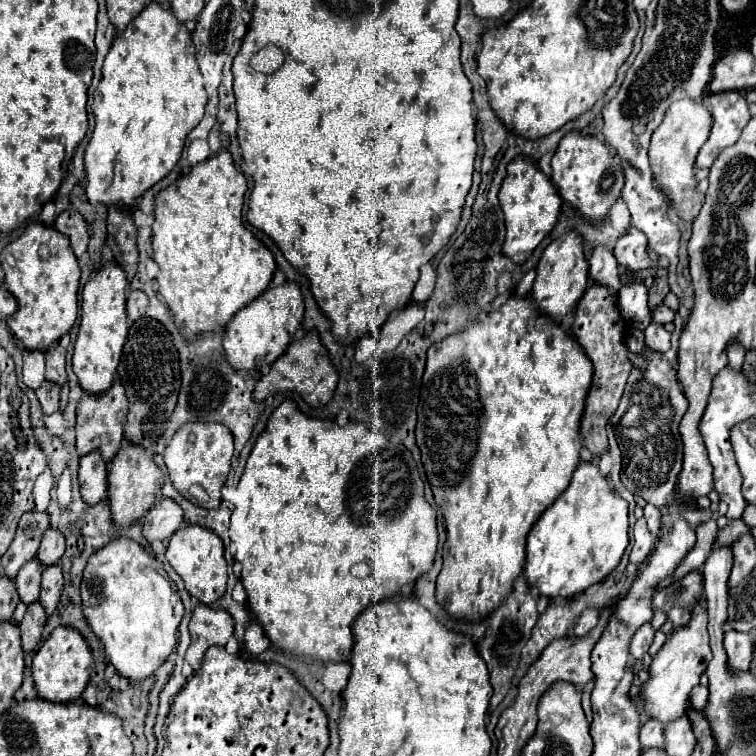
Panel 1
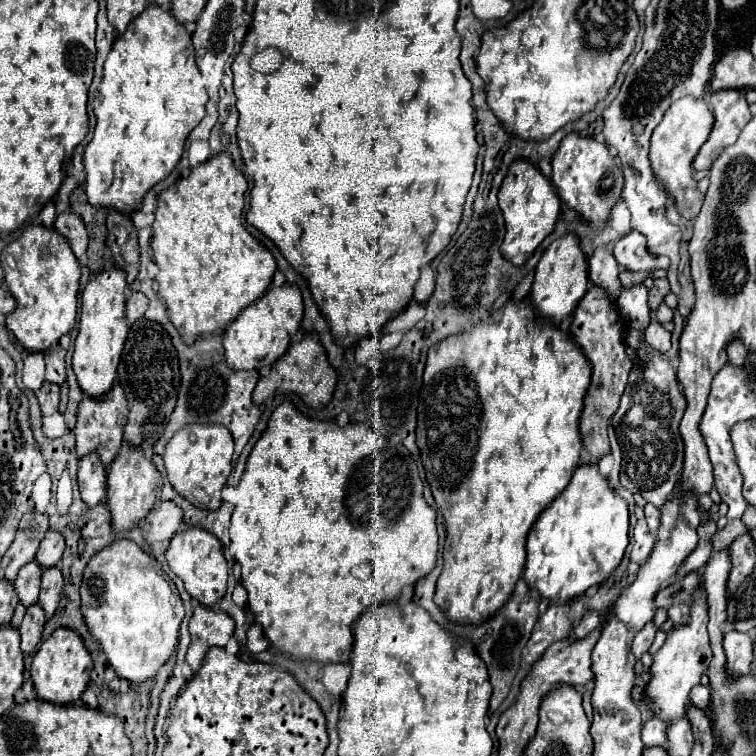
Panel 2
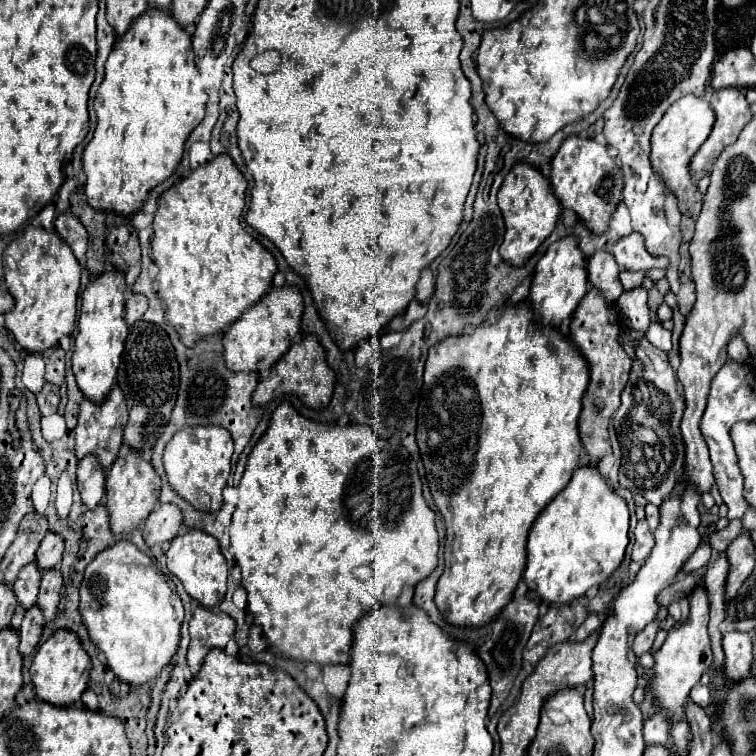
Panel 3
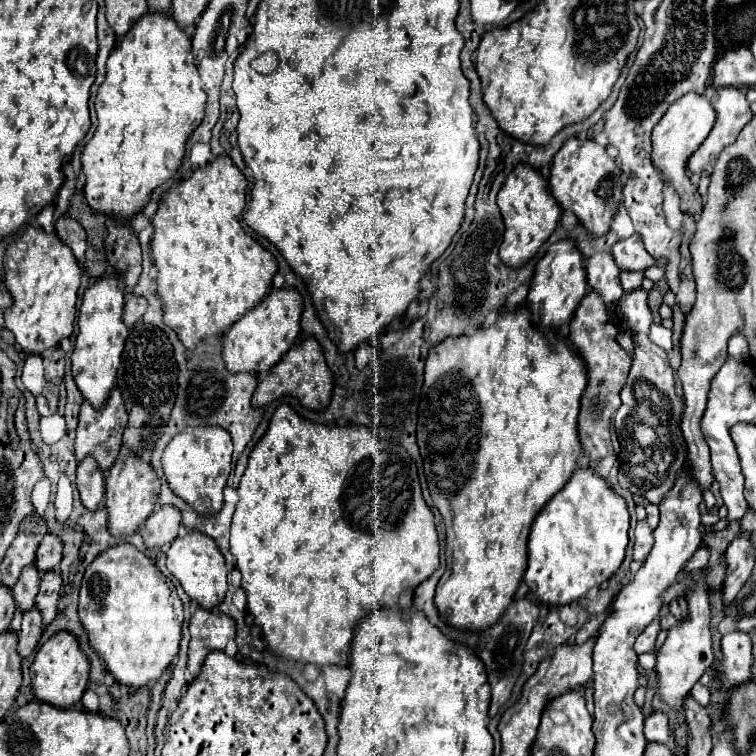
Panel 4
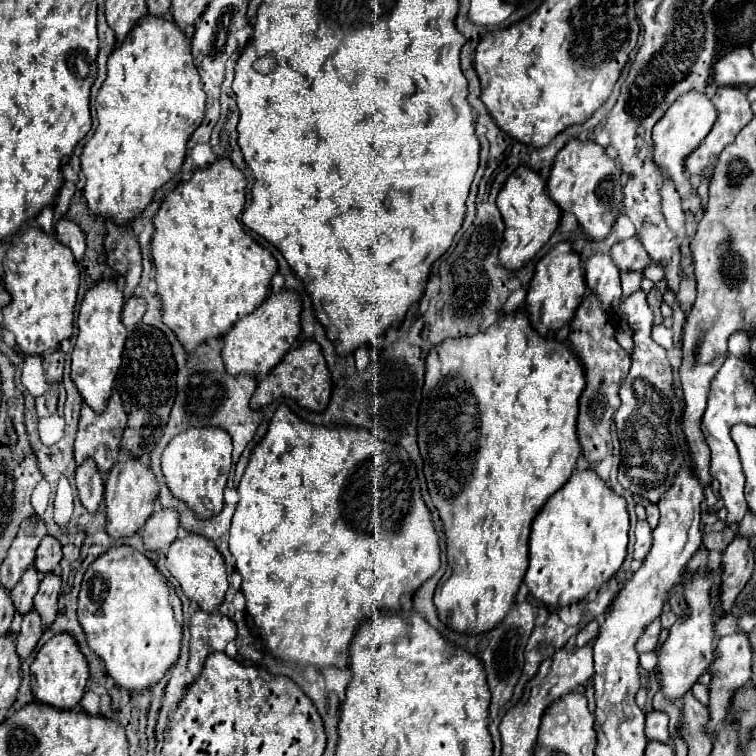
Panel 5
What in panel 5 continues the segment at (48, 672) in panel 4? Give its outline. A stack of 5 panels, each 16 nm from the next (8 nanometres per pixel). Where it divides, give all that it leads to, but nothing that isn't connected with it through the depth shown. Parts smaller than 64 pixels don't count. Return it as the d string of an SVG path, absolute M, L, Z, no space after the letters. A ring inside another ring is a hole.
M60 632L54 638L50 638L36 654L32 666L30 666L30 678L32 678L32 692L34 698L44 702L44 704L52 704L54 708L74 708L78 706L84 690L86 690L86 682L88 682L88 660L86 656L80 652L78 642L74 640L72 634L68 632Z

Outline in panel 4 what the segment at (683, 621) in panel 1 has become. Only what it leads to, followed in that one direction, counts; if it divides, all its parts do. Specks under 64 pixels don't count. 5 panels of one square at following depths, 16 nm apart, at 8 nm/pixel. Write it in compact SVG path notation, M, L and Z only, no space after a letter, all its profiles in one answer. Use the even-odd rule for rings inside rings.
M674 600L670 604L670 614L676 618L676 620L684 620L688 616L688 604L686 600Z

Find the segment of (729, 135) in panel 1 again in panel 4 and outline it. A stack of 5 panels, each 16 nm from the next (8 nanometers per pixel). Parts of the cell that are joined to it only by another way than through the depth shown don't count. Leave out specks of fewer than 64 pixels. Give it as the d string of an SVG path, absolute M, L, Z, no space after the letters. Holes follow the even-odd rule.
M718 88L712 94L710 104L716 108L716 122L710 136L688 160L688 170L694 174L710 174L718 154L732 144L740 130L752 120L750 104L738 88Z

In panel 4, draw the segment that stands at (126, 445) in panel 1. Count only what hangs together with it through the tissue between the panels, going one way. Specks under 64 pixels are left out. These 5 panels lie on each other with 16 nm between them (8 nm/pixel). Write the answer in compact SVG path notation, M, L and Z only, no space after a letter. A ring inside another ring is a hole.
M122 448L118 460L106 472L106 510L108 510L110 534L120 536L138 530L154 510L158 494L160 494L160 478L156 476L154 468L148 462L140 460L140 456L132 456L128 448Z

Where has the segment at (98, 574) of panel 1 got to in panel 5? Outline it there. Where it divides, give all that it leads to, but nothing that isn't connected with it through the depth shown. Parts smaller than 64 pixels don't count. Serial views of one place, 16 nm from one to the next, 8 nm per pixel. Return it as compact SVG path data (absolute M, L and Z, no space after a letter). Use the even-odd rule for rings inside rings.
M128 544L110 548L86 570L78 596L78 620L88 636L90 648L104 660L106 672L120 688L126 688L128 692L140 692L154 686L180 654L182 604L170 594L168 580L156 568L156 564Z

